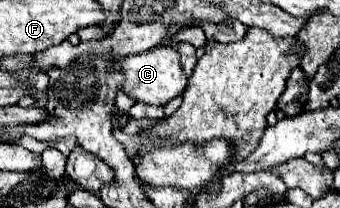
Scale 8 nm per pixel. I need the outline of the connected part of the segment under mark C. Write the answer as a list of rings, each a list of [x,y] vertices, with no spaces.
[[[159,46],[159,48],[153,48],[143,54],[121,58],[115,64],[115,70],[125,74],[123,90],[129,96],[133,96],[135,100],[145,102],[145,104],[161,104],[163,106],[169,100],[181,96],[181,92],[187,88],[187,82],[189,82],[189,78],[183,74],[183,68],[179,62],[179,52],[173,50],[171,46]]]

